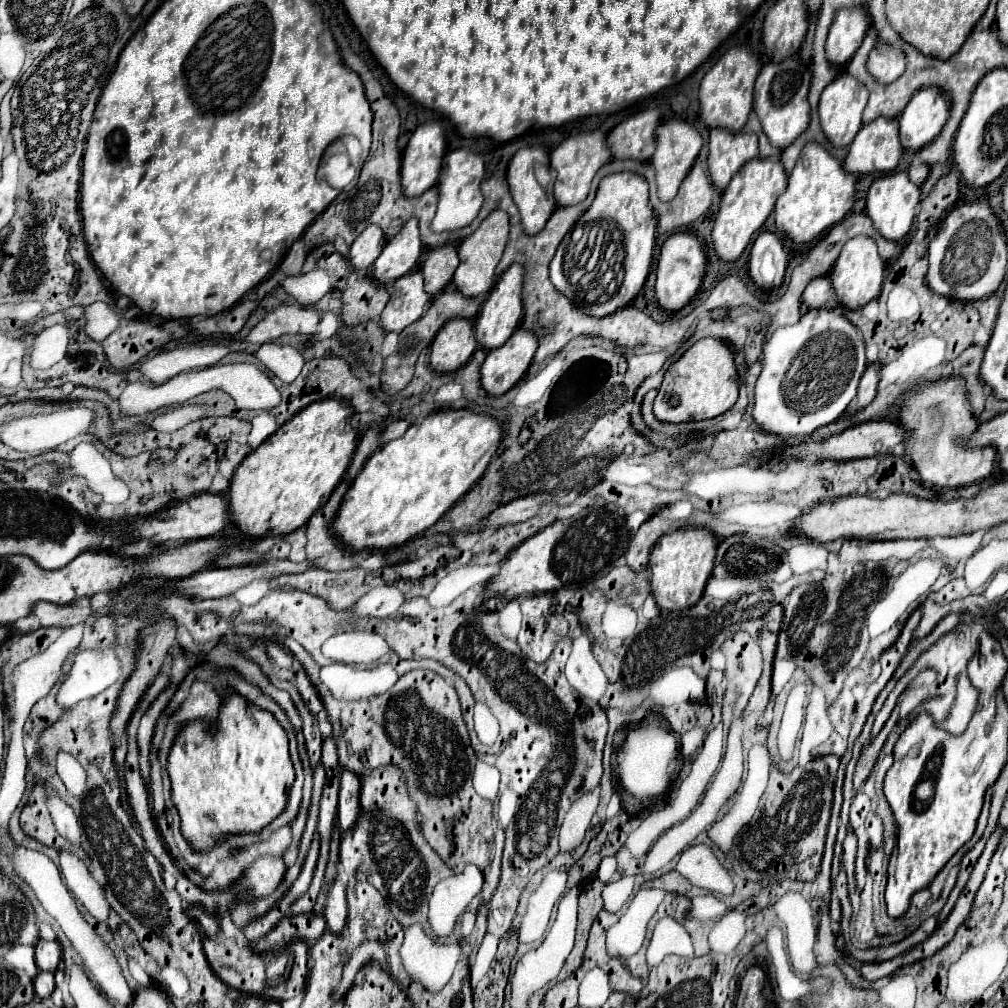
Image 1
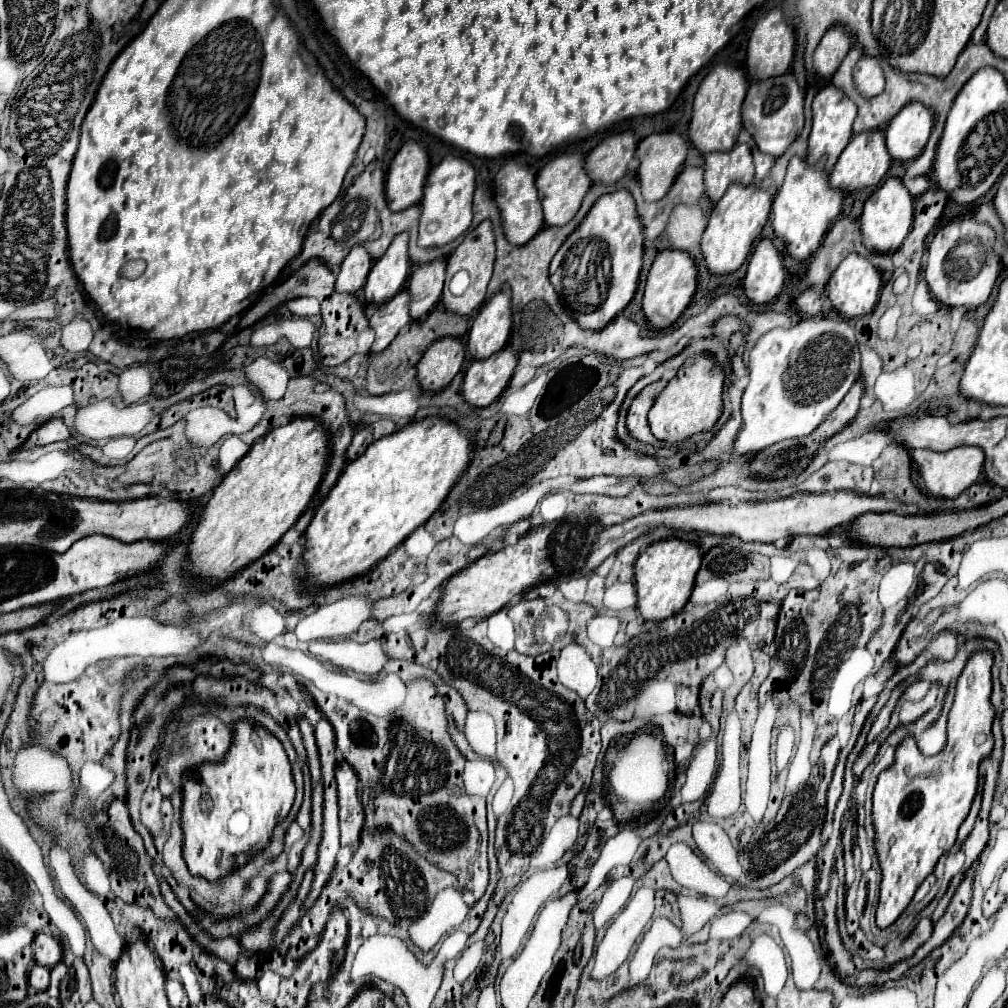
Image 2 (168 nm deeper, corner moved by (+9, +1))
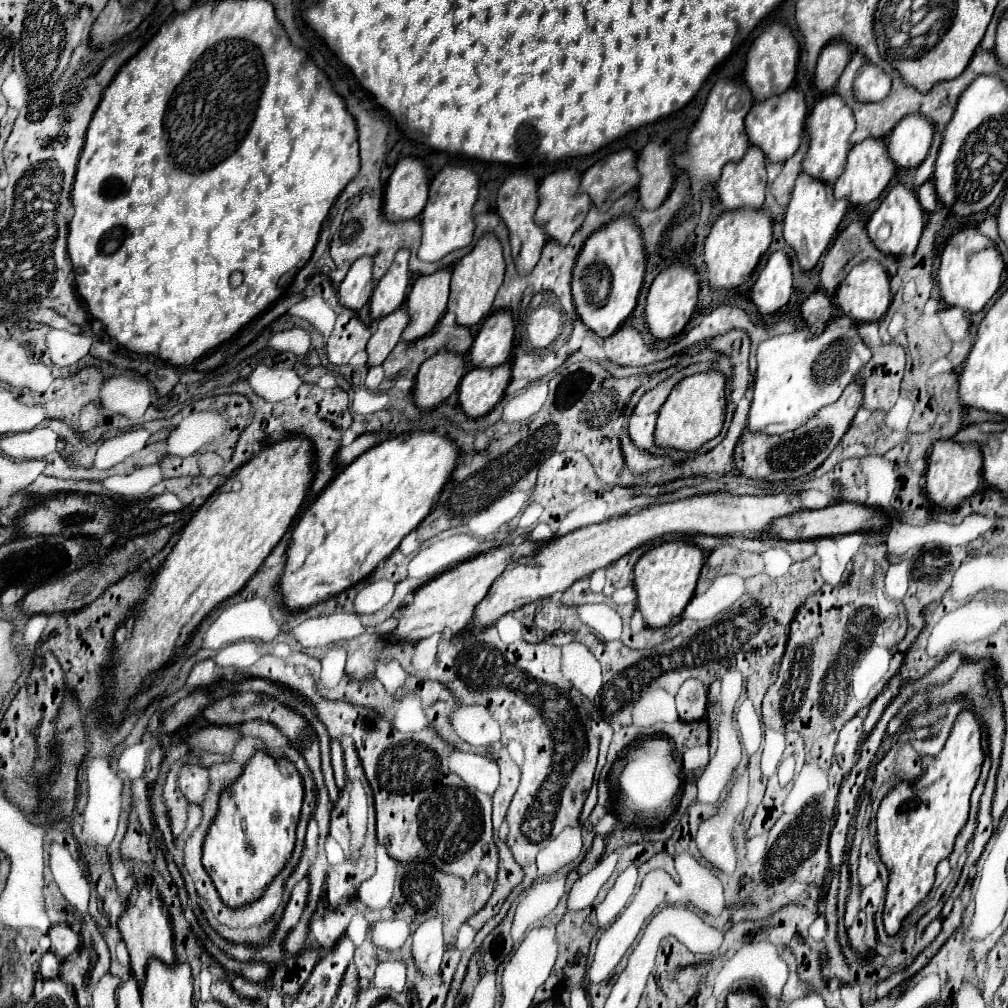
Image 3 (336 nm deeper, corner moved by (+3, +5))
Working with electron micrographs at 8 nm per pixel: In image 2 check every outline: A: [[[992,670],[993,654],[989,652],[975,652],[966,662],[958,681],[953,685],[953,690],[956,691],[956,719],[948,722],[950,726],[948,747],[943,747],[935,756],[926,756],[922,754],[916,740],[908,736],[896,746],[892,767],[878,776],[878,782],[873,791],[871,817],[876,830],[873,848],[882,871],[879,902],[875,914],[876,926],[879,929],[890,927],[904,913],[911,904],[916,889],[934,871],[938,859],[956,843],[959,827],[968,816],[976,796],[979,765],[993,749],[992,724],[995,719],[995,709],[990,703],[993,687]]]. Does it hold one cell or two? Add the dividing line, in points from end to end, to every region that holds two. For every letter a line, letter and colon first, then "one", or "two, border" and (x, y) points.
A: one

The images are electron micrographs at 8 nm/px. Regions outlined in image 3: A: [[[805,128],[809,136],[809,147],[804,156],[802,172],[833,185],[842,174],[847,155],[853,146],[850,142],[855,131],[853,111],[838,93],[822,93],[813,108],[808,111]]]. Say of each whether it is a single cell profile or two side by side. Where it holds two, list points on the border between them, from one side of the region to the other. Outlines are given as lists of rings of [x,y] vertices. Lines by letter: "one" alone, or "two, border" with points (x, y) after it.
A: one

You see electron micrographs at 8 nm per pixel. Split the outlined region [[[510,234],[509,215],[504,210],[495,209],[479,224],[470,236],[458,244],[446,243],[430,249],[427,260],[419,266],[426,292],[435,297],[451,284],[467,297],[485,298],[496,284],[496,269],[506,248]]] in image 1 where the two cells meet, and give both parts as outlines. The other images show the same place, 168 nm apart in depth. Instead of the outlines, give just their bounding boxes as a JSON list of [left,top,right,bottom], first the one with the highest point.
[[452,209,510,298],[419,243,459,297]]

